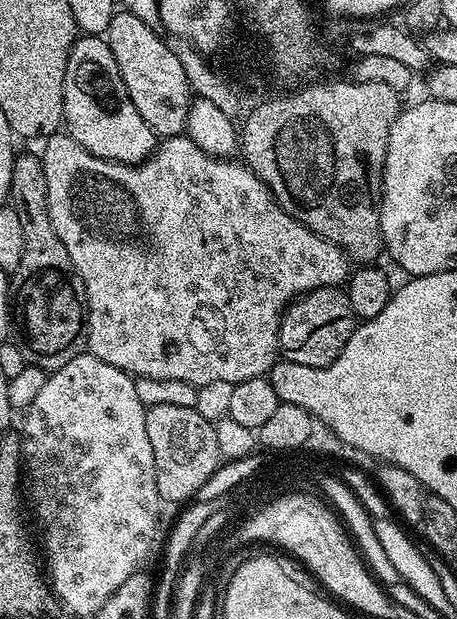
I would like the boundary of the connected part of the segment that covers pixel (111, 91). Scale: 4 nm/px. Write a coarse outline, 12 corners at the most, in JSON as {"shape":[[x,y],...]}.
{"shape":[[76,38],[66,130],[89,153],[145,160],[157,134],[106,38]]}

